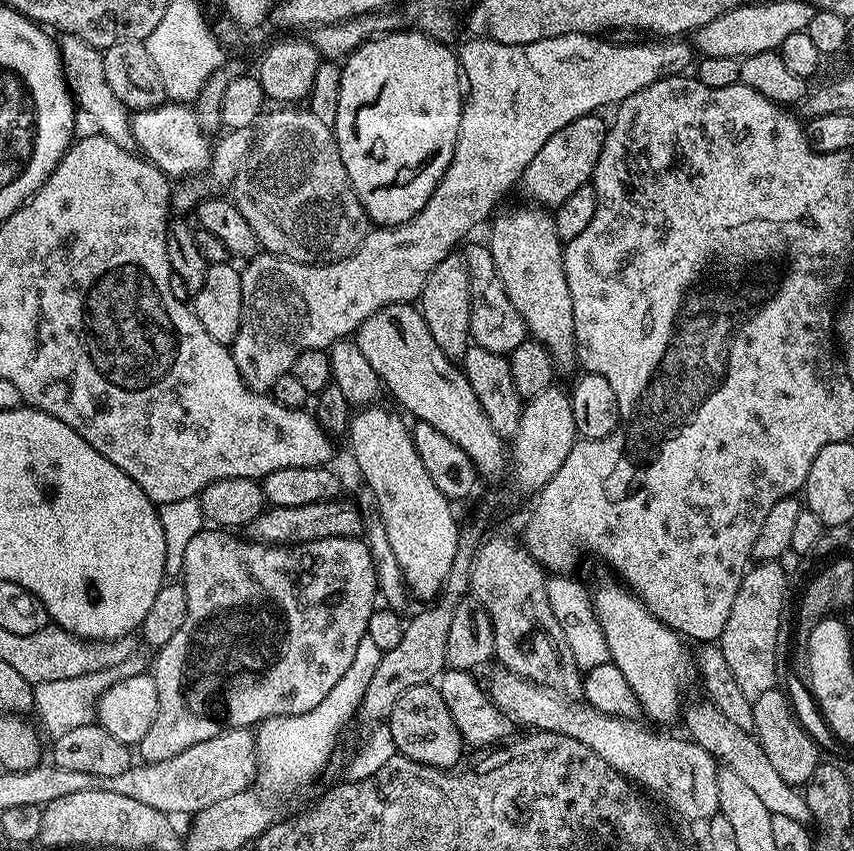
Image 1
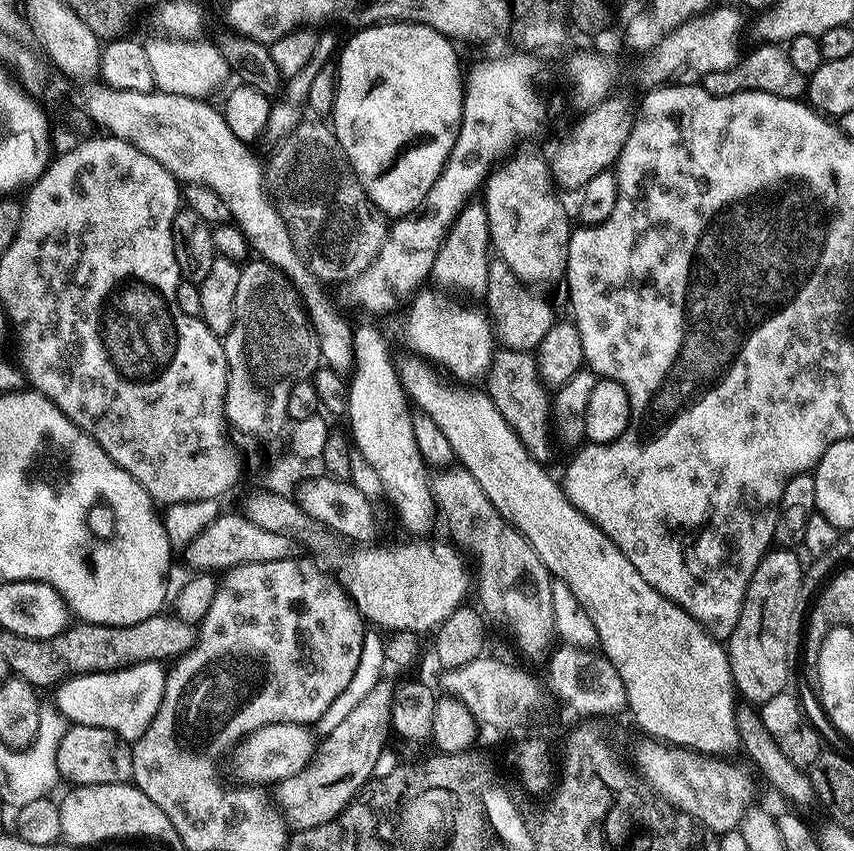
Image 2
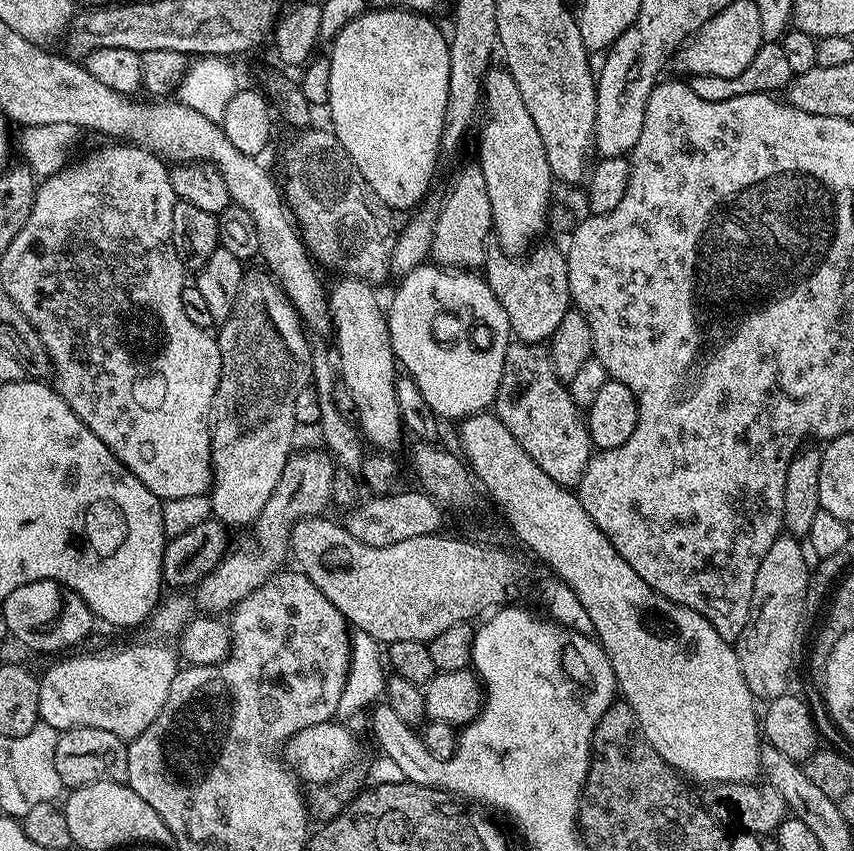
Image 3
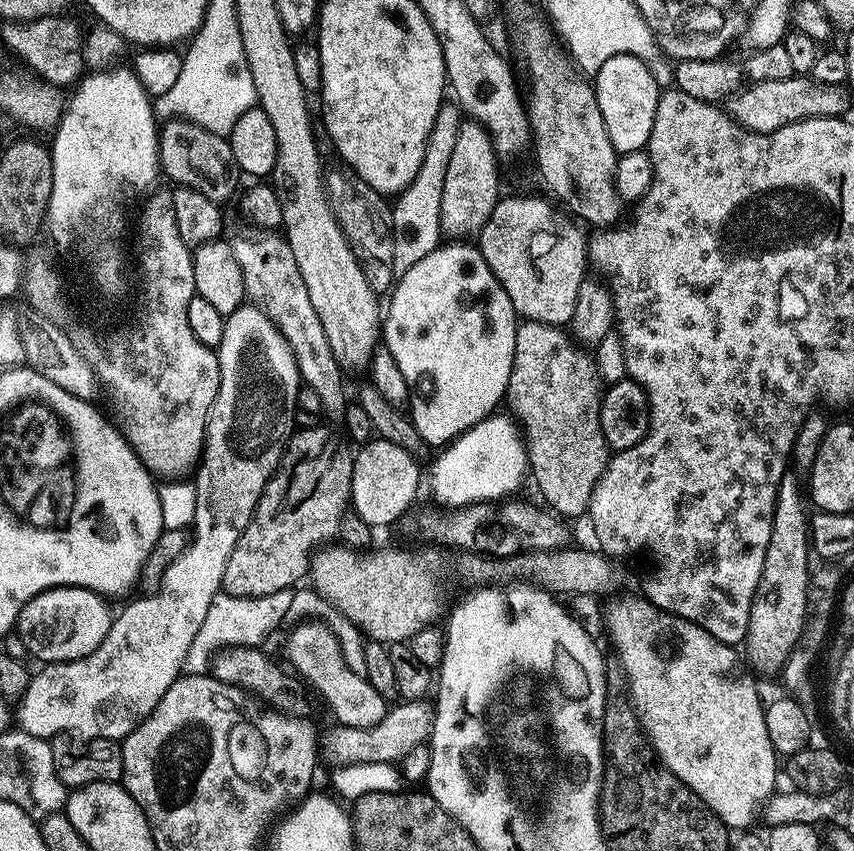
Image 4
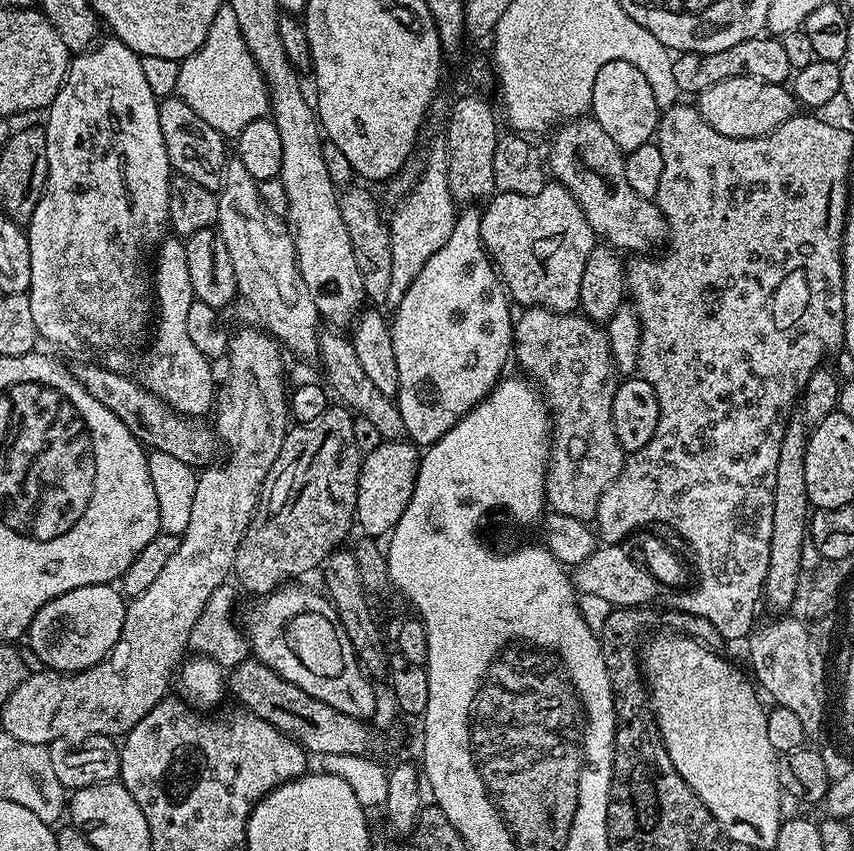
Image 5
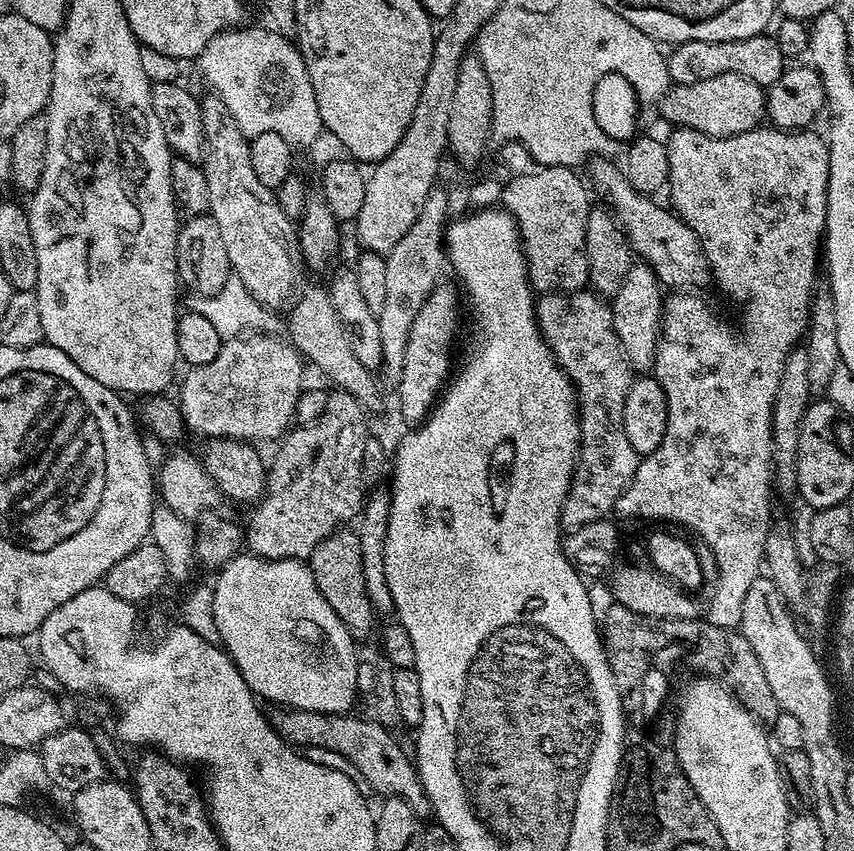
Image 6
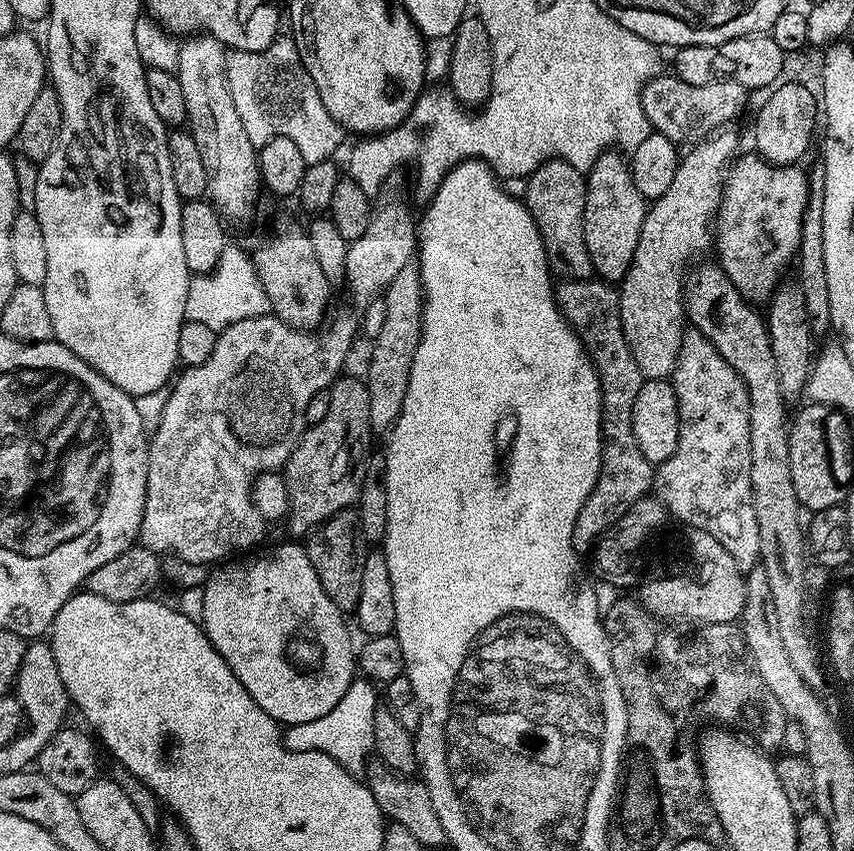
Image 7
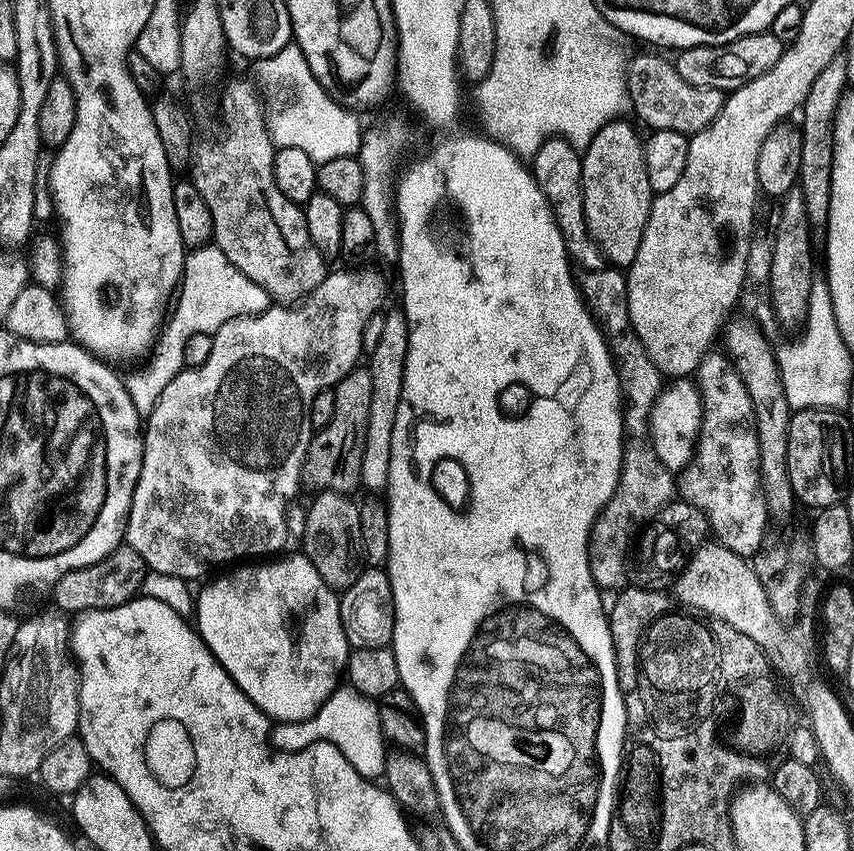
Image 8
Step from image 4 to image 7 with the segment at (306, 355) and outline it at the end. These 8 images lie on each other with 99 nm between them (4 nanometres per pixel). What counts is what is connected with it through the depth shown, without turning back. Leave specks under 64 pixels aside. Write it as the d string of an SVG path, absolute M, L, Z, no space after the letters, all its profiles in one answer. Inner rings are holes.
M192 34L180 45L178 54L178 70L176 77L180 80L182 94L186 98L186 124L190 129L194 142L198 142L198 150L202 154L202 162L206 166L208 179L207 199L216 207L221 217L232 220L248 220L256 212L256 203L260 200L262 181L260 178L260 162L258 150L251 144L242 121L238 118L234 98L231 97L228 81L227 62L229 53L218 38L207 34Z

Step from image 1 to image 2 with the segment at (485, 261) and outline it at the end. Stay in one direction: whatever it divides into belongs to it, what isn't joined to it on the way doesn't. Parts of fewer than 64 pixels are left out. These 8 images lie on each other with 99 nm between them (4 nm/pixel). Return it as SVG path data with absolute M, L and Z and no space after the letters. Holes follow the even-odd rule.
M496 258L489 263L486 312L490 317L495 339L503 347L519 352L532 352L539 347L546 332L554 323L554 316L547 304L532 292L535 291L524 281L519 280L510 270L510 266L506 266L504 260Z

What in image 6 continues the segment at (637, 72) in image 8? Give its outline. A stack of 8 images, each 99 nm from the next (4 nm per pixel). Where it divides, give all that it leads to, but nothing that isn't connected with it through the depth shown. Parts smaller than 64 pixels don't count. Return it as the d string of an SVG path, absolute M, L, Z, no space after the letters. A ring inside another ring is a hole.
M718 74L718 78L706 78L706 82L669 87L660 102L660 116L676 128L698 130L707 136L737 136L761 127L766 116L766 92L742 74Z

